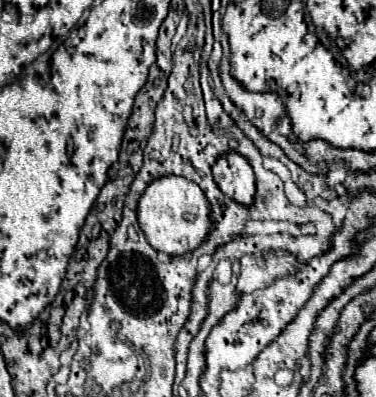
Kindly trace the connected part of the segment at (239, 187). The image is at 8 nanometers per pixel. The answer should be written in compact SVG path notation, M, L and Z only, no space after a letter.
M229 150L213 164L213 178L223 194L235 202L251 204L255 194L255 176L247 158Z

